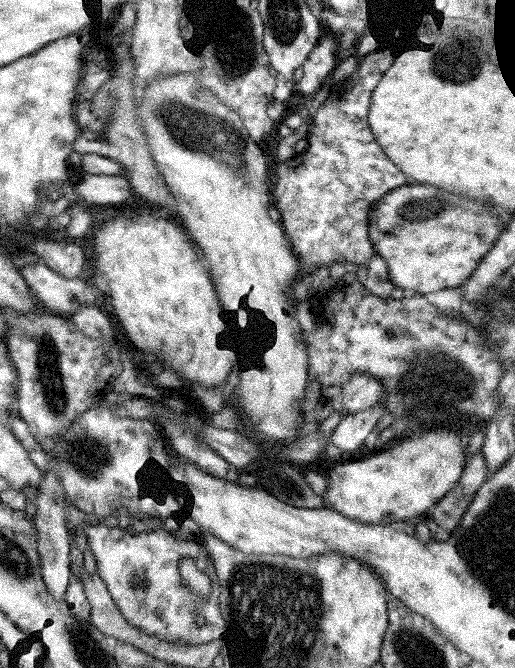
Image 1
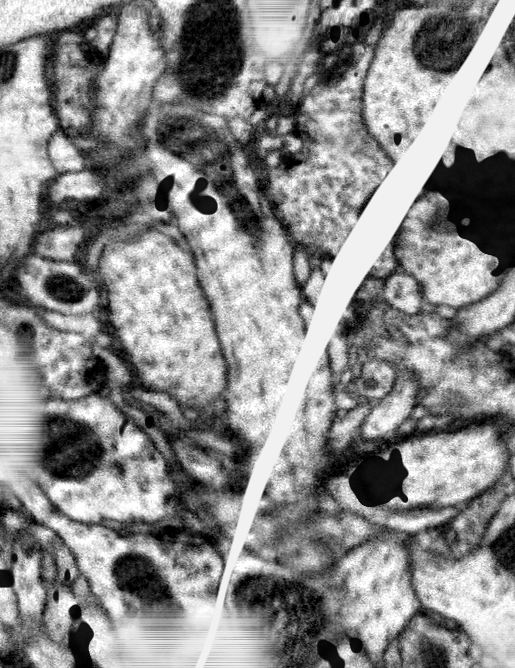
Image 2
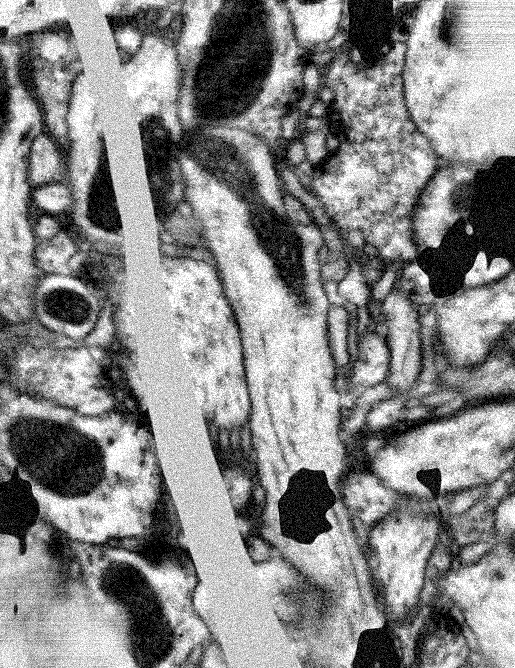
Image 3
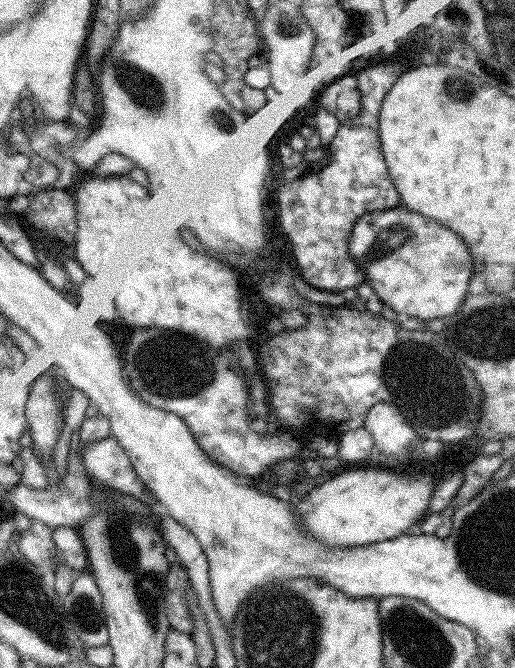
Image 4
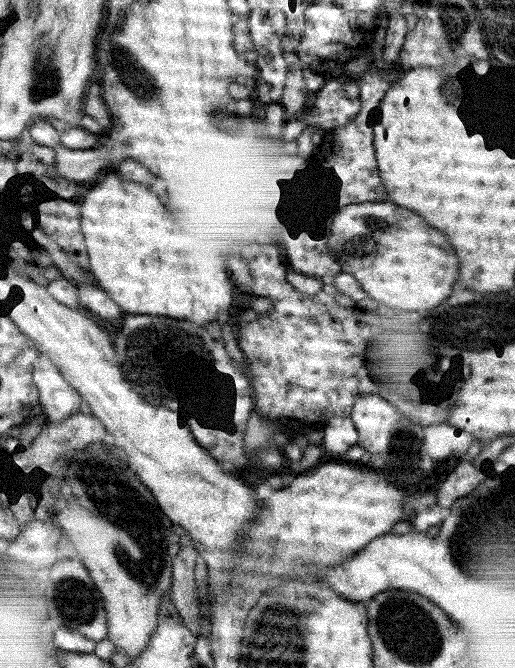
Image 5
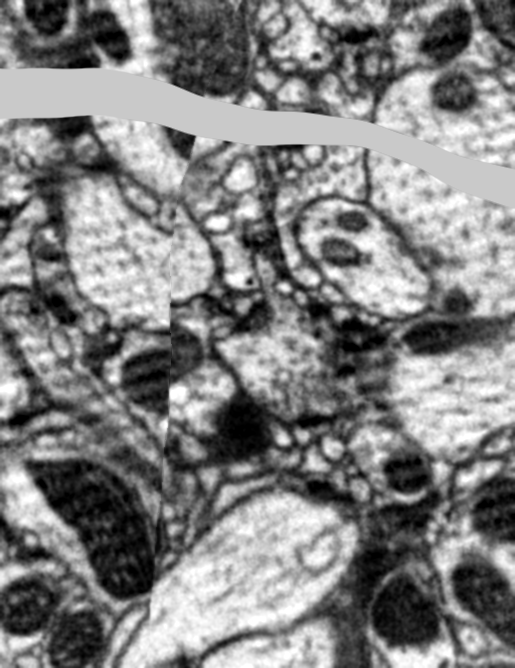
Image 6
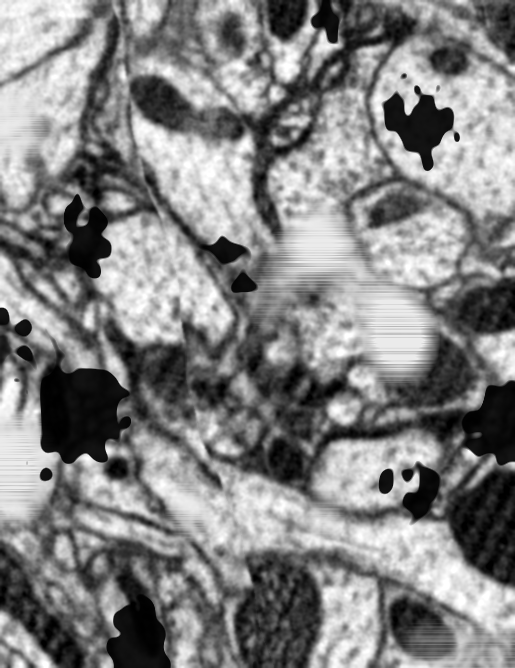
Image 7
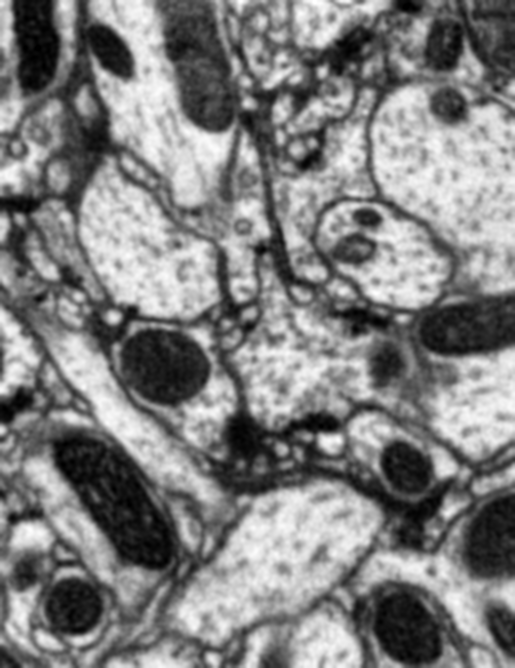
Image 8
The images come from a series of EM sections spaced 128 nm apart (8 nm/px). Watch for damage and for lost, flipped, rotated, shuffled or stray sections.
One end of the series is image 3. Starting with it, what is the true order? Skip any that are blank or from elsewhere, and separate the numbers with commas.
3, 2, 1, 7, 4, 5, 8, 6

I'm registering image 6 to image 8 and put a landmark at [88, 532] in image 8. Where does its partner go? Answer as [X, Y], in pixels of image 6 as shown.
[84, 568]

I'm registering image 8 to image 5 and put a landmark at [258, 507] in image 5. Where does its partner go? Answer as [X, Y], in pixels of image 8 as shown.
[261, 508]

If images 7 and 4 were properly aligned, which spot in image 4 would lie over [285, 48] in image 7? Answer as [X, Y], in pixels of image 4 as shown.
[286, 58]

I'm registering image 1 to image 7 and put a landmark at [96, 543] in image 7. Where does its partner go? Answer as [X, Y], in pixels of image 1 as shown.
[100, 527]

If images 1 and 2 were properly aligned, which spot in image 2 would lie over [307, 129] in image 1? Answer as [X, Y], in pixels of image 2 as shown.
[298, 123]

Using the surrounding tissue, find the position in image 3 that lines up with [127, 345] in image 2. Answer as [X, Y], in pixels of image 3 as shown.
[125, 362]

